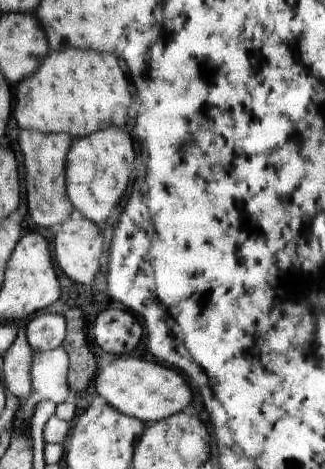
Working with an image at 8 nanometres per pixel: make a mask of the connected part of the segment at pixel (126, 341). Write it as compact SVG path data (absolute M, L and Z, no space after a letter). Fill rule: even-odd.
M105 309L93 325L93 335L99 347L107 353L125 355L137 347L143 329L129 311Z

